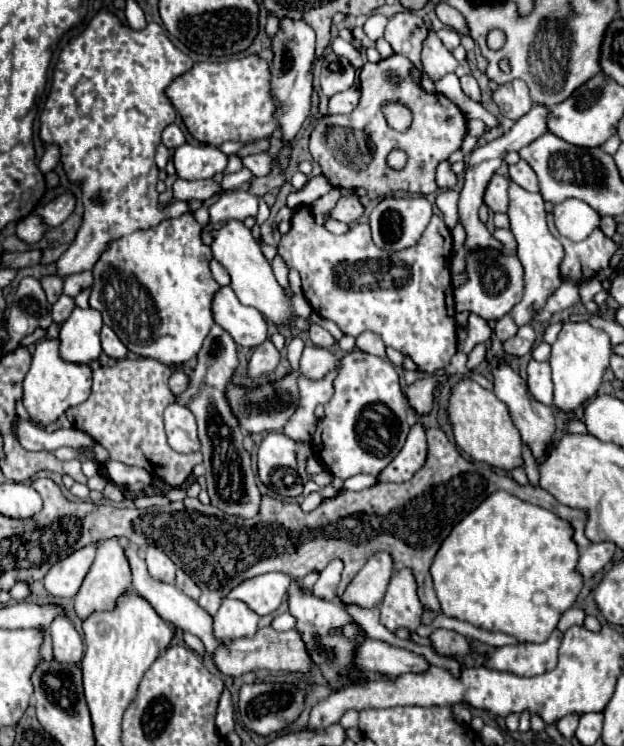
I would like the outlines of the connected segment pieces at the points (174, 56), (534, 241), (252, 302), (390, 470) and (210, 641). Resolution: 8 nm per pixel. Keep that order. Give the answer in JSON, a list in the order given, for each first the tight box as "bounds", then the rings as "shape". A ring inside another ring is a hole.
[{"bounds":[39,14,203,276],"shape":[[[95,14],[87,22],[83,32],[71,38],[69,44],[61,50],[59,60],[53,68],[51,92],[39,116],[39,138],[45,146],[59,146],[61,164],[67,180],[81,188],[85,214],[77,238],[73,240],[69,250],[57,260],[59,276],[91,270],[93,264],[99,260],[101,252],[113,240],[129,232],[149,229],[165,218],[177,218],[203,206],[201,200],[189,200],[173,202],[167,208],[157,208],[159,194],[155,184],[159,170],[153,156],[157,146],[161,144],[161,132],[169,124],[173,124],[177,116],[177,110],[165,90],[177,76],[187,70],[187,66],[193,68],[193,60],[173,46],[173,42],[167,38],[165,30],[159,24],[149,22],[143,30],[133,30],[123,24],[115,14]]]},{"bounds":[507,182,563,326],"shape":[[[509,182],[509,210],[507,210],[509,222],[511,222],[511,232],[517,242],[517,256],[525,268],[525,296],[523,300],[511,310],[511,316],[517,326],[529,324],[539,308],[543,308],[545,300],[559,288],[561,274],[559,274],[559,264],[563,260],[563,246],[561,242],[549,232],[547,228],[547,212],[543,208],[543,196],[541,194],[531,194],[525,192],[519,184]]]},{"bounds":[209,218,313,324],"shape":[[[231,218],[221,228],[209,230],[209,234],[213,238],[213,242],[211,242],[213,258],[229,272],[231,288],[235,290],[241,304],[257,308],[261,314],[265,314],[265,318],[269,318],[275,324],[289,324],[297,316],[307,318],[313,312],[311,304],[305,300],[303,294],[295,294],[295,298],[287,298],[283,294],[283,288],[277,284],[271,264],[263,256],[259,242],[253,238],[251,230],[243,226],[241,220]]]},{"bounds":[377,422,427,482],"shape":[[[417,422],[411,426],[405,446],[393,458],[393,462],[377,476],[379,482],[405,482],[411,480],[415,472],[419,472],[427,458],[427,440],[425,428]]]},{"bounds":[127,546,223,654],"shape":[[[127,546],[127,560],[131,564],[131,572],[133,572],[133,588],[139,596],[143,596],[155,610],[157,614],[165,620],[165,622],[171,622],[173,626],[177,626],[179,630],[183,632],[191,632],[195,634],[203,644],[205,644],[205,650],[211,654],[219,644],[223,644],[221,640],[217,640],[213,636],[213,618],[209,616],[209,612],[205,612],[205,608],[201,608],[193,598],[185,596],[181,590],[177,590],[173,584],[161,584],[159,580],[153,580],[147,572],[147,564],[143,558],[139,558],[137,550]]]}]

